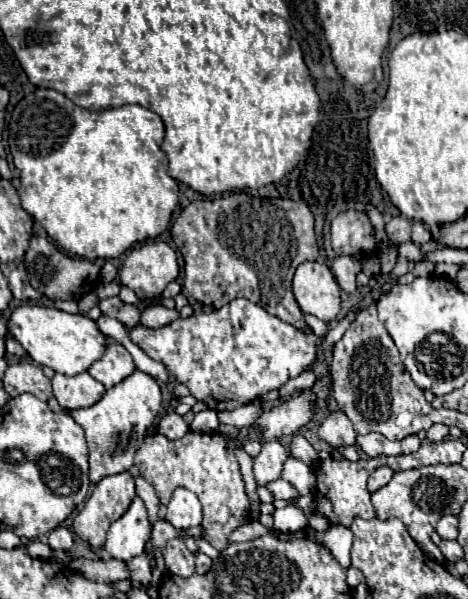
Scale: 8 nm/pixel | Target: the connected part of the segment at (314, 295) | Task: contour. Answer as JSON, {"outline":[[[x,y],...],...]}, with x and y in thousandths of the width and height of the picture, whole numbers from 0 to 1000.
{"outline":[[[645,437],[632,447],[624,484],[650,524],[667,524],[705,541],[726,521],[726,477],[688,437]]]}

